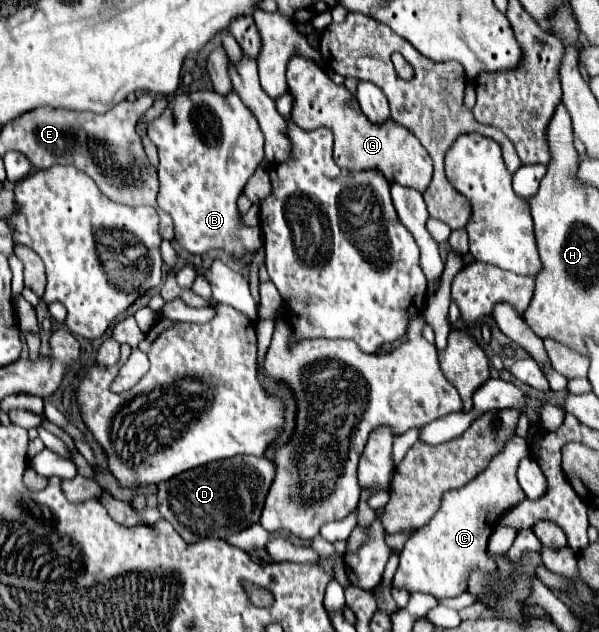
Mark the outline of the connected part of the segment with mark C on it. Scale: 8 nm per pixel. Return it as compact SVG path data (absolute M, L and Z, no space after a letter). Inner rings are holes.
M515 436L477 478L459 490L445 492L437 514L405 542L393 586L405 586L411 592L425 592L437 598L455 598L467 590L471 572L481 570L485 574L495 574L497 562L487 552L487 540L497 520L525 500L525 492L517 482L517 466L527 456L527 442Z

